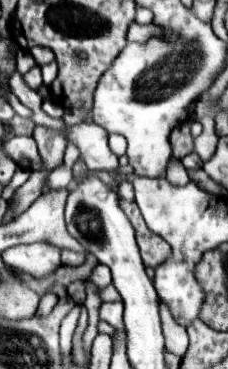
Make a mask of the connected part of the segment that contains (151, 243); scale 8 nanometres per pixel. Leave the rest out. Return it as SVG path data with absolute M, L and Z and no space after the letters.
M120 198L120 208L124 210L124 214L128 216L128 220L132 222L132 226L136 230L136 242L138 242L144 266L150 266L150 268L160 266L170 256L168 242L164 242L162 238L158 238L156 234L152 234L148 230L148 226L144 224L144 220L140 216L138 206L128 206L128 200Z

